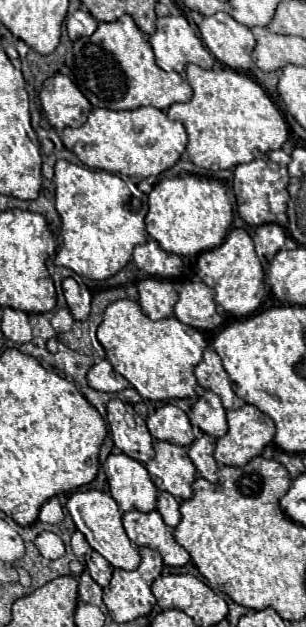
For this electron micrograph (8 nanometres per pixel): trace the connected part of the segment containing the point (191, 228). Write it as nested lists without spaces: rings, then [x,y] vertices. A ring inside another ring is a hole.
[[[185,175],[162,179],[148,195],[146,231],[164,251],[176,255],[196,255],[222,243],[232,227],[232,203],[224,183],[212,177]]]

